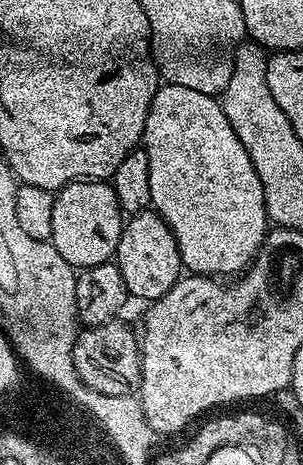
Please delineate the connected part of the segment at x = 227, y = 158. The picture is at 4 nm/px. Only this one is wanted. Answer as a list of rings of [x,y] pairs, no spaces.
[[[163,83],[154,92],[154,97],[152,98],[150,109],[148,110],[146,125],[142,131],[141,143],[144,145],[146,153],[148,154],[148,182],[152,186],[152,198],[150,199],[150,203],[153,211],[157,212],[160,219],[166,223],[166,227],[172,230],[172,234],[174,235],[174,247],[182,259],[183,269],[185,269],[187,273],[196,276],[212,276],[215,278],[234,278],[245,272],[254,260],[254,255],[256,255],[256,253],[258,253],[260,250],[260,246],[264,242],[264,238],[266,237],[266,233],[268,231],[268,217],[266,214],[266,203],[264,202],[264,186],[260,186],[260,174],[256,174],[256,166],[252,166],[252,158],[244,150],[244,146],[240,142],[240,138],[236,138],[236,130],[232,130],[232,122],[228,122],[228,118],[225,117],[221,103],[219,103],[219,101],[213,96],[209,96],[208,94],[200,94],[200,90],[188,90],[188,86],[176,86],[175,84]]]

